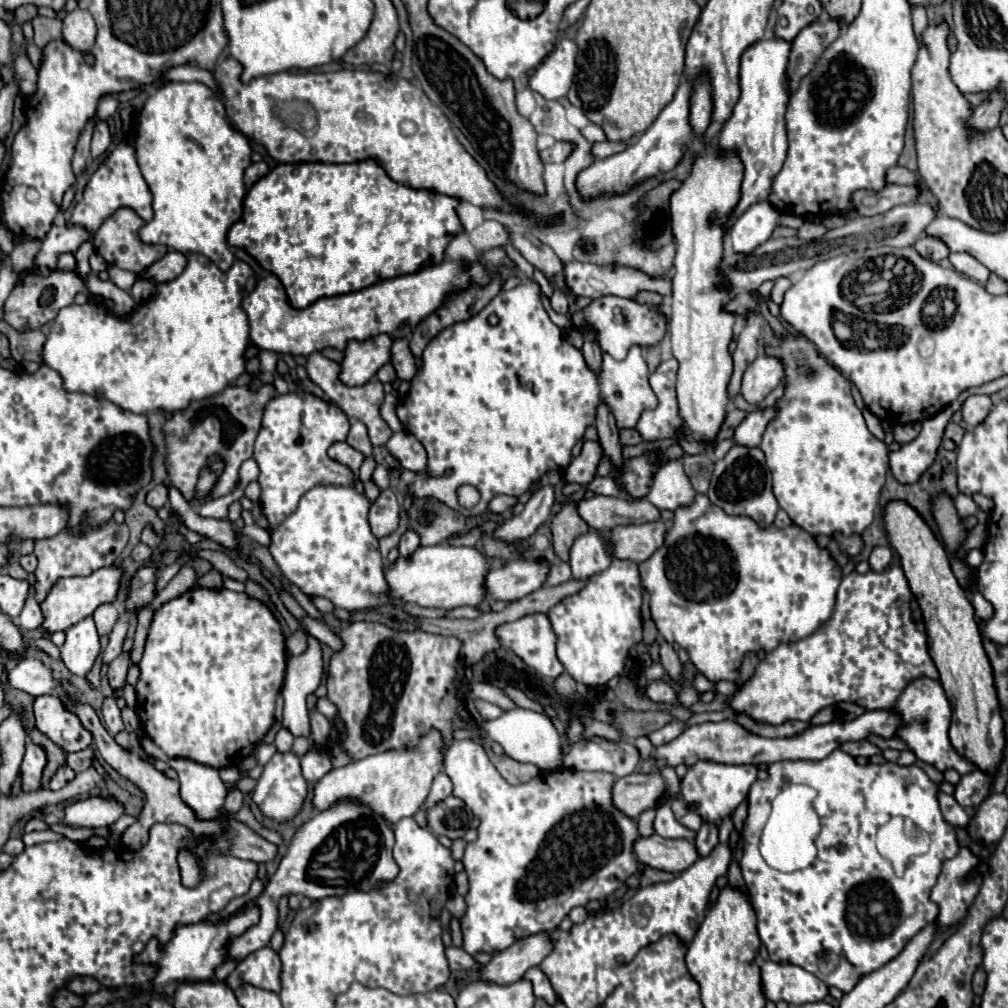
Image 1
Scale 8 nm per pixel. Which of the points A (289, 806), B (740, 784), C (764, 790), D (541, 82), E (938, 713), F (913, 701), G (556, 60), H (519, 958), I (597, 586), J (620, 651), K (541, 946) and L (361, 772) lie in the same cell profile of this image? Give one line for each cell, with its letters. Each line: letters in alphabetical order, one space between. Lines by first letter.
A
B
C
D G
E F
H K
I J
L

